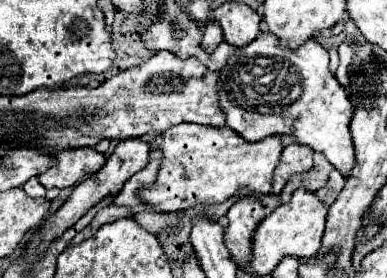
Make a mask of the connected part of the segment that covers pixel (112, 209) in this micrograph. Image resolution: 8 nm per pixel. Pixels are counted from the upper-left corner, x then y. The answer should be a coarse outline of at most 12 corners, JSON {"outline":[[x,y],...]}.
{"outline":[[115,204],[101,208],[73,244],[91,238],[103,224],[133,218],[135,212]]}

